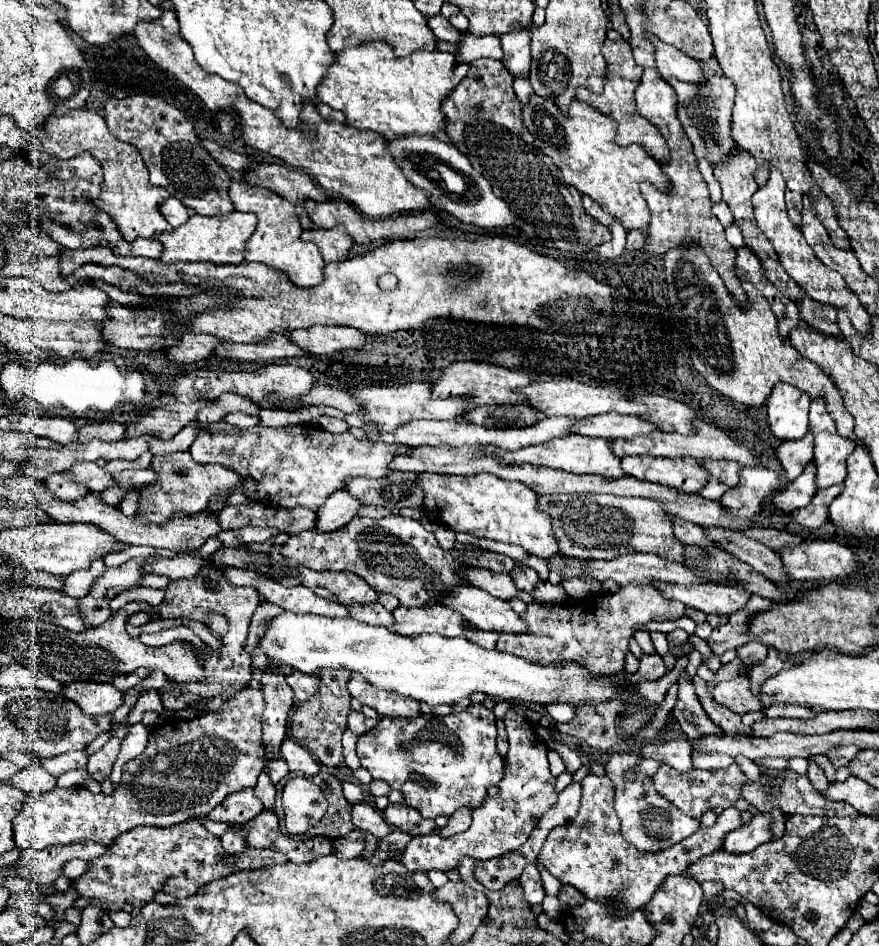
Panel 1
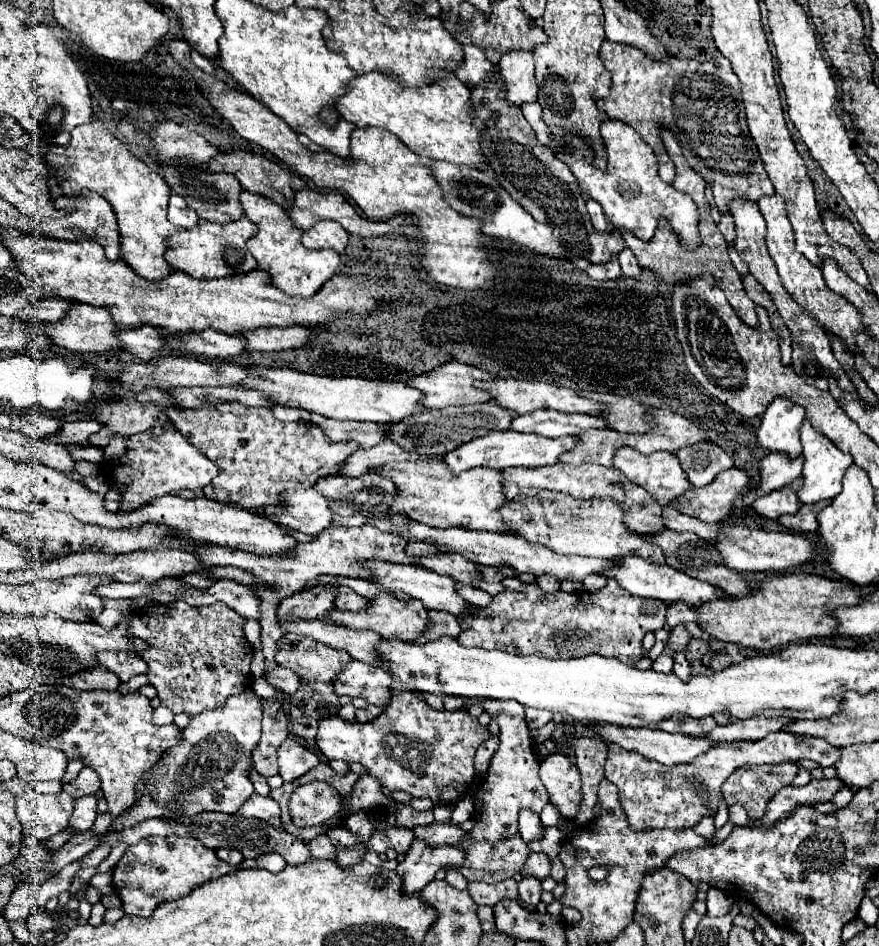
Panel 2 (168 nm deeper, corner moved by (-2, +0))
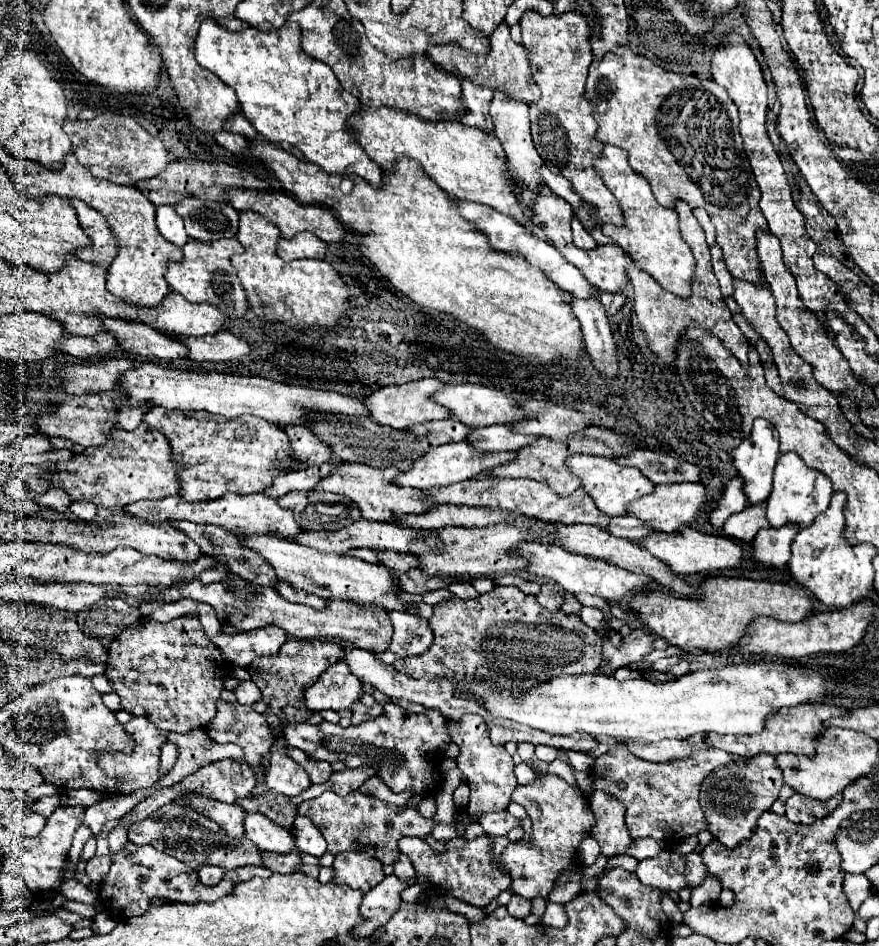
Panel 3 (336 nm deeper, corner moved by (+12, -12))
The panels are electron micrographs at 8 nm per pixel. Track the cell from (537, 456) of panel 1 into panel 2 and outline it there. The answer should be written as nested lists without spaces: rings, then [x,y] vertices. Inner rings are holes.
[[[511,429],[507,431],[493,431],[483,437],[475,437],[457,449],[443,455],[443,461],[449,465],[449,469],[459,475],[473,467],[489,467],[489,469],[507,469],[507,467],[539,467],[539,465],[553,465],[557,463],[557,457],[565,453],[567,449],[575,447],[573,437],[559,437],[549,439],[543,435],[527,435],[527,433],[515,433]]]

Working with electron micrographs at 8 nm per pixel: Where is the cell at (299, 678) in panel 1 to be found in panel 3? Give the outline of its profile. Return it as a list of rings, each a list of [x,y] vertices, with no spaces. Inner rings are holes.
[[[243,681],[237,689],[235,689],[235,697],[239,703],[243,705],[253,705],[257,701],[261,701],[261,691],[253,681]]]

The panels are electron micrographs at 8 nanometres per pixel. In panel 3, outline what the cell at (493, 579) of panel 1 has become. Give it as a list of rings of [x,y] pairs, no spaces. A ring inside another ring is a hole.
[[[379,551],[379,559],[387,569],[407,573],[411,569],[419,569],[419,559],[411,553],[395,553],[395,551]]]

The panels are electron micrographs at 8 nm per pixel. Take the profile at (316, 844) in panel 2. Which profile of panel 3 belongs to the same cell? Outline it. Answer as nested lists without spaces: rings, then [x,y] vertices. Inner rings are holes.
[[[297,849],[289,851],[289,853],[263,853],[263,865],[269,867],[275,873],[297,873],[301,867],[301,855]]]

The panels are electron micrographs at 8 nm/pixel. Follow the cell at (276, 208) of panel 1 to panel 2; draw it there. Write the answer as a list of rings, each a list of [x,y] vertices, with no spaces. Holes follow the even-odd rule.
[[[247,191],[241,193],[241,205],[245,209],[247,219],[259,227],[259,233],[247,241],[247,249],[257,259],[259,267],[269,273],[275,287],[283,289],[287,295],[311,297],[321,289],[325,281],[329,281],[337,273],[341,265],[341,255],[333,249],[305,249],[301,243],[303,231],[291,223],[287,211],[281,205]]]

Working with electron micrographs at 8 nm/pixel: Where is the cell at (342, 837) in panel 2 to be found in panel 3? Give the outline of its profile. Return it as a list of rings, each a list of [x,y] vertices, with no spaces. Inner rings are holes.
[[[297,817],[295,819],[295,829],[297,829],[297,837],[295,837],[295,845],[299,851],[309,853],[313,857],[321,857],[327,851],[325,839],[319,835],[319,831],[311,825],[309,819],[305,817]]]

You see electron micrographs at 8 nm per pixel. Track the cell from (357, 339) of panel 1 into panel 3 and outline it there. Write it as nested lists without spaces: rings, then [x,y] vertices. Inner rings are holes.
[[[221,331],[205,337],[175,337],[189,347],[189,359],[193,361],[233,361],[251,353],[251,345],[229,333]]]

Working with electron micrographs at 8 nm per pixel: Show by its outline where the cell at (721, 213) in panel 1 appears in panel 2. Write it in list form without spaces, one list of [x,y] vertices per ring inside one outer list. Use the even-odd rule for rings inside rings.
[[[727,213],[721,217],[721,223],[719,223],[719,231],[723,233],[725,241],[729,247],[735,245],[735,225],[733,225],[733,217]]]

